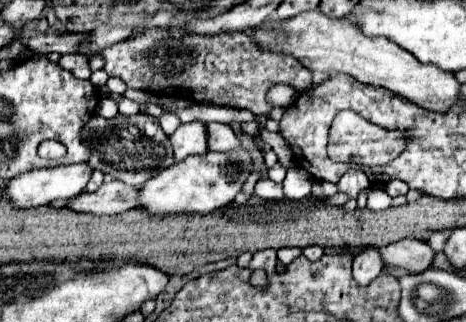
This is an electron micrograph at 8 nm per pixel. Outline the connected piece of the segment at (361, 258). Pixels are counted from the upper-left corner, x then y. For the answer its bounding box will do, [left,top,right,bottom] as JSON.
[353,248,383,286]

